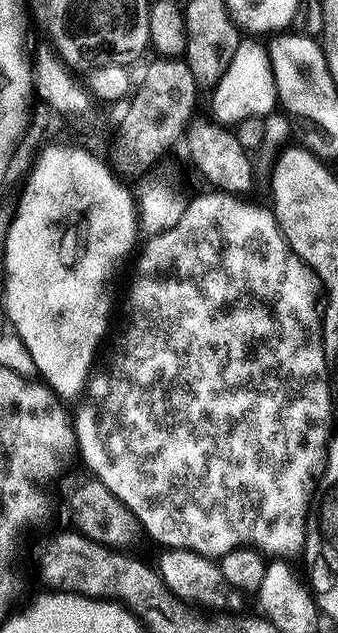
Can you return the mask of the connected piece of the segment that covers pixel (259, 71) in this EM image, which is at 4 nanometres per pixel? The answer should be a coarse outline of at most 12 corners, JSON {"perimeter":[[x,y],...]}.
{"perimeter":[[241,40],[210,92],[221,124],[264,118],[278,99],[267,45]]}

